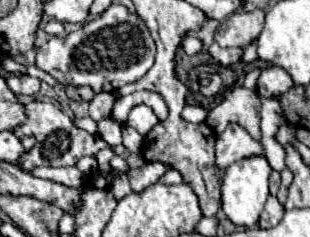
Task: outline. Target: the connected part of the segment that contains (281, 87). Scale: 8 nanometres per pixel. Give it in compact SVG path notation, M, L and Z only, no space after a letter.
M268 66L258 78L258 94L262 96L280 96L294 86L292 76L280 66Z

